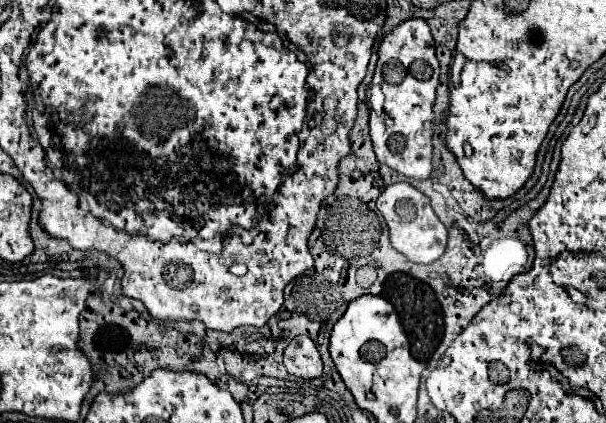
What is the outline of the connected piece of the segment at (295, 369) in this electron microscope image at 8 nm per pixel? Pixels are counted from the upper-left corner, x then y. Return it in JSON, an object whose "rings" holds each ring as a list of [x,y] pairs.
{"rings":[[[294,337],[284,349],[284,365],[290,375],[314,379],[322,375],[322,359],[310,337]]]}

